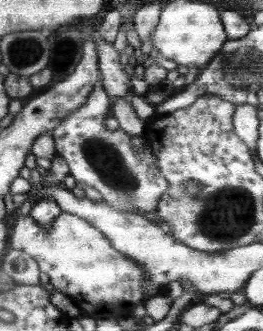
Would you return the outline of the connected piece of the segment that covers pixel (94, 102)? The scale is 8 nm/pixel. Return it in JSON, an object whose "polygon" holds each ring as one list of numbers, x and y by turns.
{"polygon":[[104,82,95,87,89,102,69,118,52,135,57,155,70,163,72,174,79,182,96,188,103,199,119,211,157,213,161,198,170,189,170,180,156,166,157,156,153,148,144,145,143,152,133,147,133,141,123,128,107,130,107,118,113,115,116,99,107,92]]}

